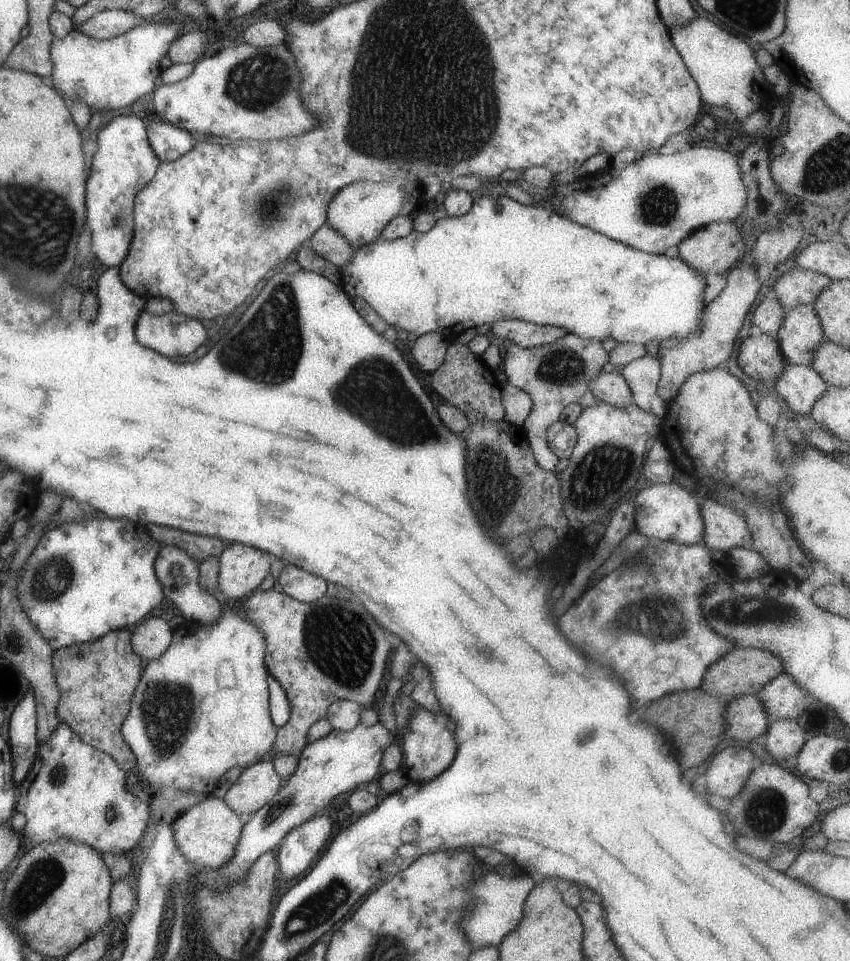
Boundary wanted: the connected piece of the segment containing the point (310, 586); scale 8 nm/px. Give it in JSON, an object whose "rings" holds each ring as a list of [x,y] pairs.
{"rings":[[[292,564],[283,565],[275,582],[279,590],[299,602],[313,602],[325,592],[327,586],[325,580],[297,569]]]}

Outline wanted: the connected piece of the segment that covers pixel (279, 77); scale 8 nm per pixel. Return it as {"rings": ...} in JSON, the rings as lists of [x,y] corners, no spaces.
{"rings":[[[284,42],[277,48],[254,47],[247,43],[234,48],[221,49],[212,56],[193,63],[191,73],[186,78],[171,84],[159,84],[152,92],[154,112],[151,117],[179,127],[188,132],[195,140],[204,134],[225,136],[231,141],[238,140],[277,140],[287,136],[297,136],[313,128],[315,120],[305,112],[299,100],[298,68],[293,56],[285,48]]]}

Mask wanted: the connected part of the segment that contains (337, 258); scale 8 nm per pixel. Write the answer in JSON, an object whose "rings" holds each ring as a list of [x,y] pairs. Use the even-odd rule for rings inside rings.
{"rings":[[[323,223],[308,239],[309,247],[337,268],[343,263],[348,264],[355,250],[326,223]]]}

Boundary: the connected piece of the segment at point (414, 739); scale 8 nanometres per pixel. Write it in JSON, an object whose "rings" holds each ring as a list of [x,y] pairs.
{"rings":[[[416,704],[401,735],[403,735],[401,748],[405,756],[402,760],[402,768],[405,776],[414,784],[424,783],[436,777],[453,760],[455,742],[453,742],[453,734],[447,730],[447,718],[441,712],[429,712]]]}

